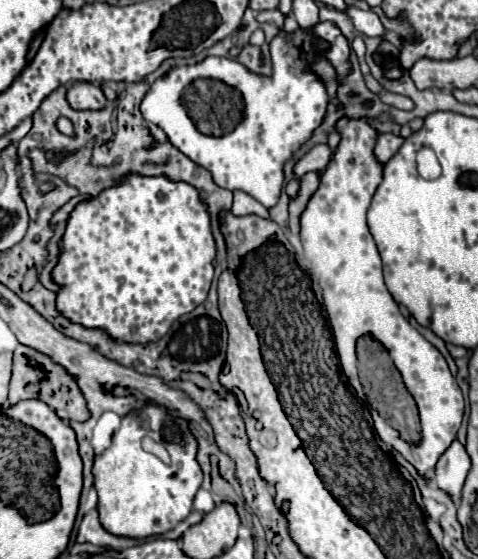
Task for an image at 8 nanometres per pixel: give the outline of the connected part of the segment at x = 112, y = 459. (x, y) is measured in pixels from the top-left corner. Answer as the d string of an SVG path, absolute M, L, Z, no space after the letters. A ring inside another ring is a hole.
M159 405L133 409L121 419L111 447L95 457L93 477L99 495L99 521L109 533L135 539L161 535L183 521L193 509L193 497L203 481L203 471L197 461L197 439L189 431L187 419L173 417ZM143 437L161 441L173 465L165 465L157 455L147 453L141 447Z

